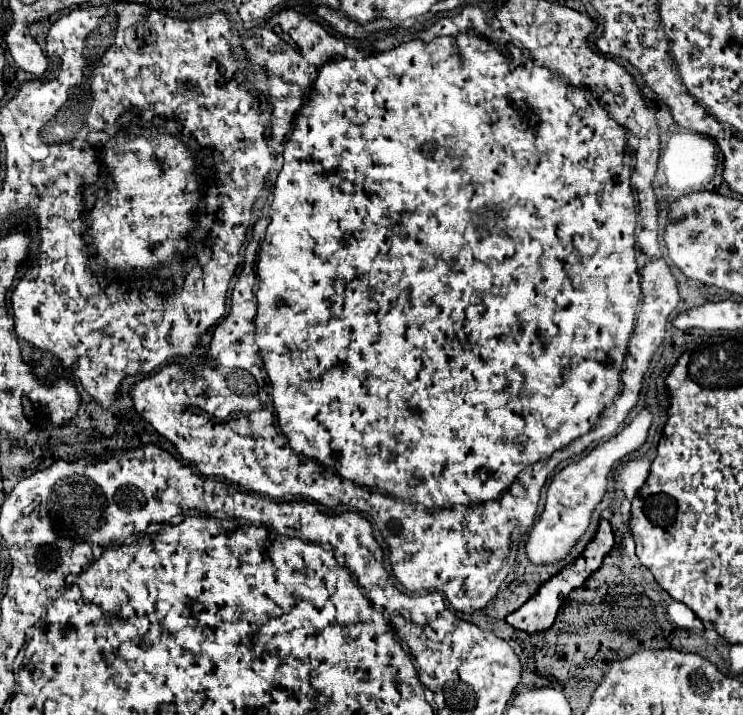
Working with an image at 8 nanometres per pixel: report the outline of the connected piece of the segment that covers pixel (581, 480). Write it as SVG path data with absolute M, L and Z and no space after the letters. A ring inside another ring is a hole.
M642 407L638 411L638 415L618 435L600 443L586 457L566 465L562 471L558 471L554 475L554 479L548 487L548 493L546 493L546 507L526 539L526 555L532 565L552 565L552 563L558 563L570 555L574 545L584 537L596 505L606 495L608 473L626 455L630 455L632 451L636 451L644 445L644 441L648 437L648 429L652 425L652 419L654 417L652 417L650 409Z

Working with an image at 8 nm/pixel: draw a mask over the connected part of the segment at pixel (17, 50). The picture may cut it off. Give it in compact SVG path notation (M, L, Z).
M20 21L12 25L6 35L8 51L14 57L16 65L34 77L42 77L48 71L48 59L44 57L40 45L30 37L28 27Z

